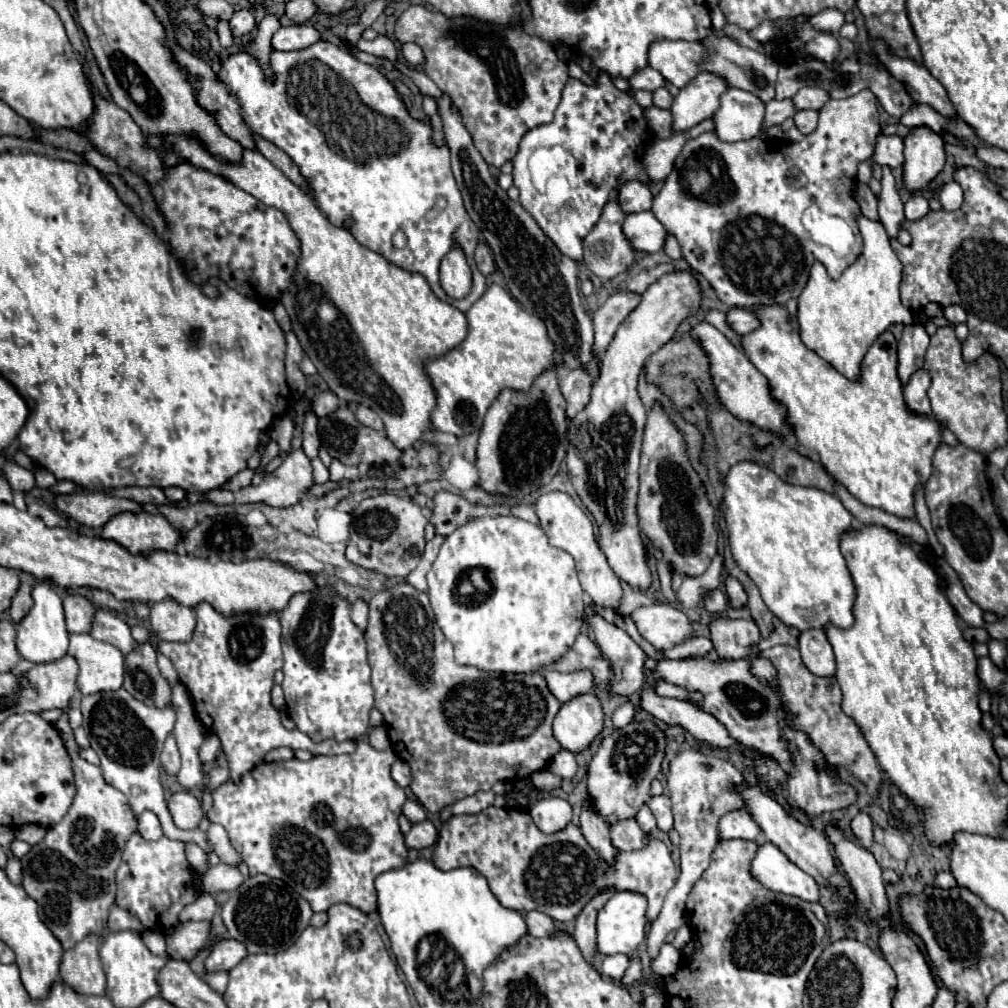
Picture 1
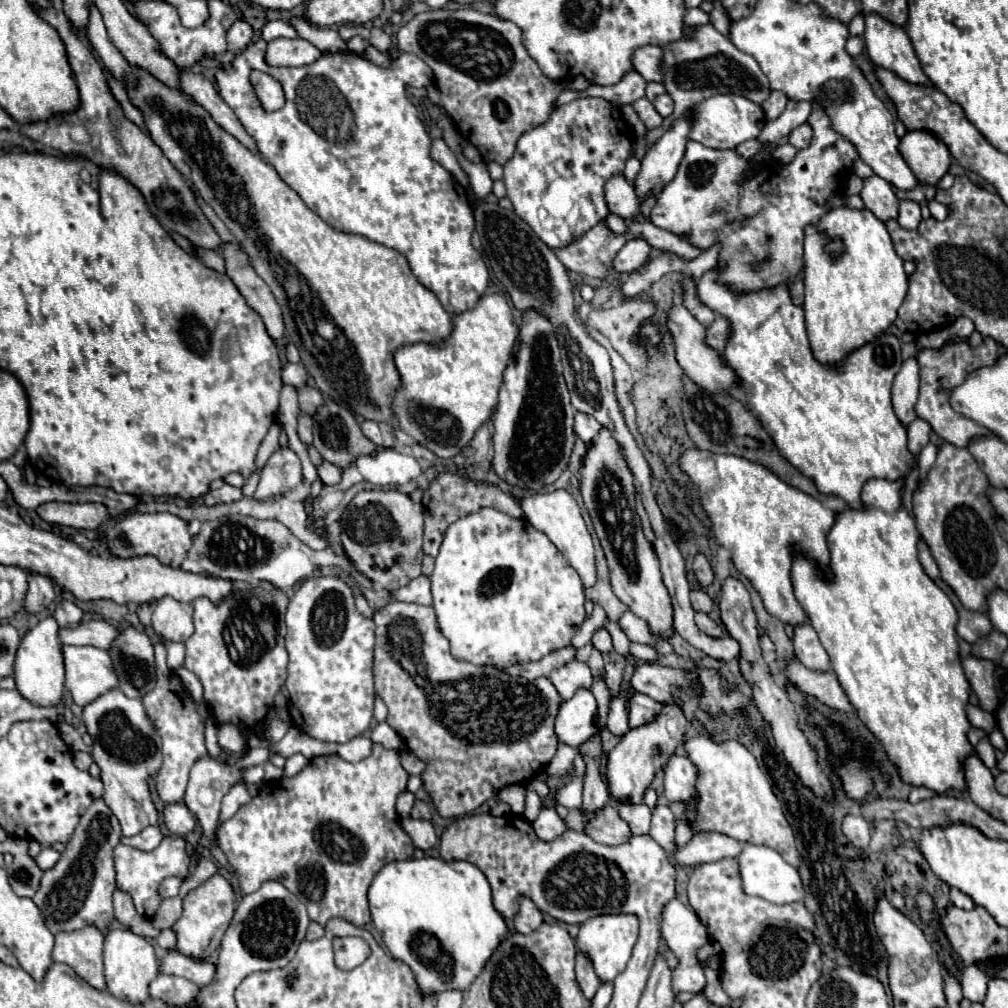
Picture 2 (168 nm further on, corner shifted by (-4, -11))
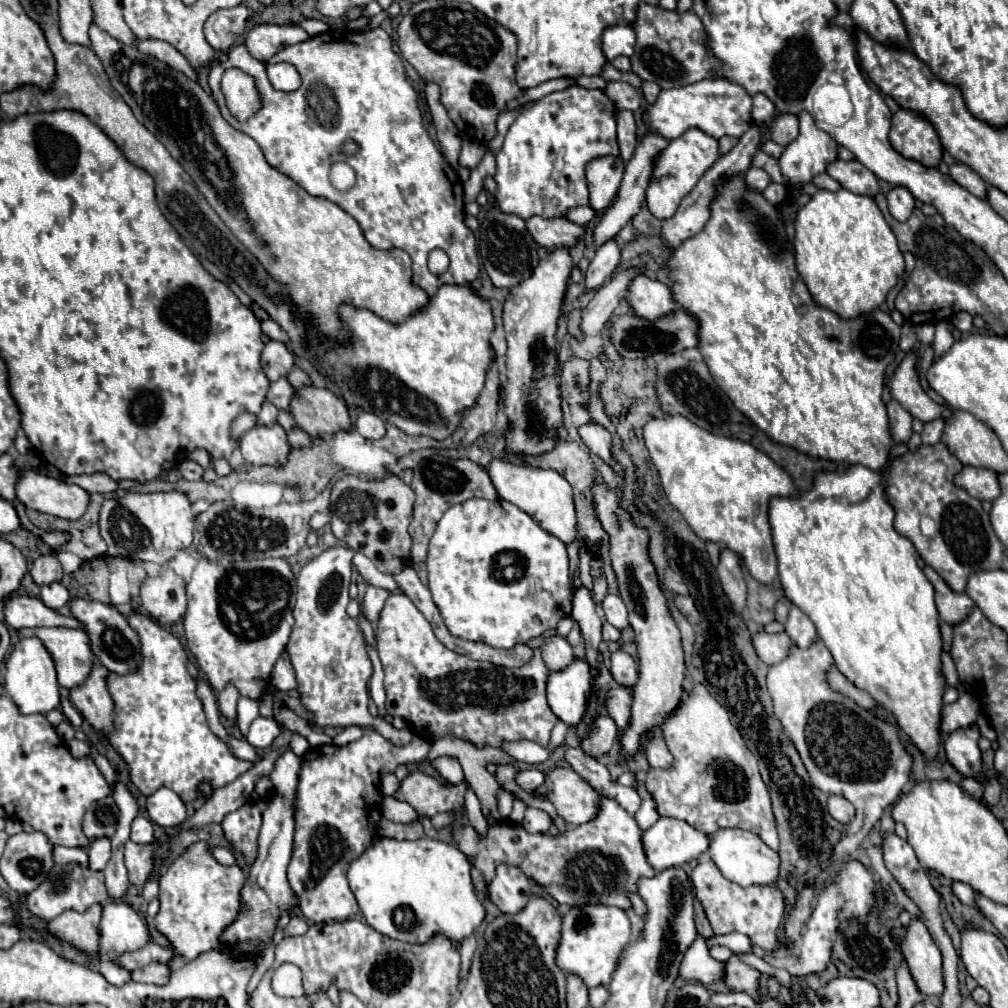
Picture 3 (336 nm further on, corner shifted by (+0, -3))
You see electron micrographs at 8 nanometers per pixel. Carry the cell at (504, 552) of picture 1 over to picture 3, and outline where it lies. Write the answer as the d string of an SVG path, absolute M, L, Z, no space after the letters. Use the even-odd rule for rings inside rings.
M473 498L451 506L439 520L429 542L427 572L433 602L447 630L463 640L483 642L493 648L513 648L515 644L543 636L543 632L553 630L563 616L571 614L573 584L565 544L545 532L529 514L505 500L491 502Z

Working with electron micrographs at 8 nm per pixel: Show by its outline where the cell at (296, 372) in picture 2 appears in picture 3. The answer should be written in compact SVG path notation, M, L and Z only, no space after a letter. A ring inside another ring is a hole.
M269 340L261 354L261 366L265 376L271 382L275 382L289 374L289 370L295 366L295 358L293 358L293 352L283 342Z

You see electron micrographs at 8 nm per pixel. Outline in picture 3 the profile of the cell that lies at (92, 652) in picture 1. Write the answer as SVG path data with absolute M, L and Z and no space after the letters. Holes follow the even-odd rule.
M31 628L19 630L19 636L37 636L47 646L57 668L57 680L63 688L71 690L87 680L97 658L91 652L91 642L85 630L69 628Z

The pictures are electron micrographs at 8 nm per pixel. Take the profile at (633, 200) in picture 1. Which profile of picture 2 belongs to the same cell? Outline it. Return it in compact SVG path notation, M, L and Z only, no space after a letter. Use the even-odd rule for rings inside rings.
M611 176L605 182L605 202L611 214L617 214L621 218L637 218L639 216L639 200L635 196L635 188L631 182L627 182L625 176Z

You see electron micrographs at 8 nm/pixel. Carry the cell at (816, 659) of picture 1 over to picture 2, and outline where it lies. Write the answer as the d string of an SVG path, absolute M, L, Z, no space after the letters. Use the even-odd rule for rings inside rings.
M809 622L795 626L795 658L811 670L829 668L829 654L821 646L819 636Z

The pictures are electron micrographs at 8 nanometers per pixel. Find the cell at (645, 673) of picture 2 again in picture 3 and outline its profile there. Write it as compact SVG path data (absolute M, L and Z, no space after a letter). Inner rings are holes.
M621 650L613 652L611 654L611 674L617 684L633 688L639 680L639 664L633 656L629 656Z

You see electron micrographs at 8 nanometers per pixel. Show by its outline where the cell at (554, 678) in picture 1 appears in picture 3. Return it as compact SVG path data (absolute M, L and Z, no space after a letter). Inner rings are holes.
M555 630L545 632L541 650L543 650L543 662L549 672L561 672L575 660L573 646L565 638L555 636Z

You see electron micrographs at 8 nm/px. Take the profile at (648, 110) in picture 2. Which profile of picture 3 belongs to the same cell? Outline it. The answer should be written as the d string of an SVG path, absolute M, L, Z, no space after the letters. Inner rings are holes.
M607 82L605 94L615 102L619 110L639 110L641 108L641 94L627 82Z

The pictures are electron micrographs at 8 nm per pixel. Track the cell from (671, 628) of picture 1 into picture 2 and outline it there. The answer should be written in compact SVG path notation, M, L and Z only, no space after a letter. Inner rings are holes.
M629 610L621 614L621 618L619 618L617 624L621 626L621 630L625 632L625 636L627 636L631 642L653 644L653 642L659 640L657 636L651 636L647 624L643 624L643 620L639 620L639 618L637 618L633 612L629 612Z

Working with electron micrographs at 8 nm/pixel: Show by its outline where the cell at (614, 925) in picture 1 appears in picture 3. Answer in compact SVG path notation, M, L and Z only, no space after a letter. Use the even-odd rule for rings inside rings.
M587 904L569 908L563 916L561 944L557 948L557 966L563 972L575 972L583 982L593 988L599 984L609 984L611 972L619 960L619 952L631 940L631 922L625 910L603 904Z

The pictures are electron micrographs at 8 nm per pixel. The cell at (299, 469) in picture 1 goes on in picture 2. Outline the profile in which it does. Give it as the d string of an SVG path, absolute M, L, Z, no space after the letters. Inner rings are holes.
M277 448L269 456L261 472L255 498L269 500L275 496L283 496L295 486L299 486L301 480L303 480L303 474L301 474L301 462L297 454L291 448Z

